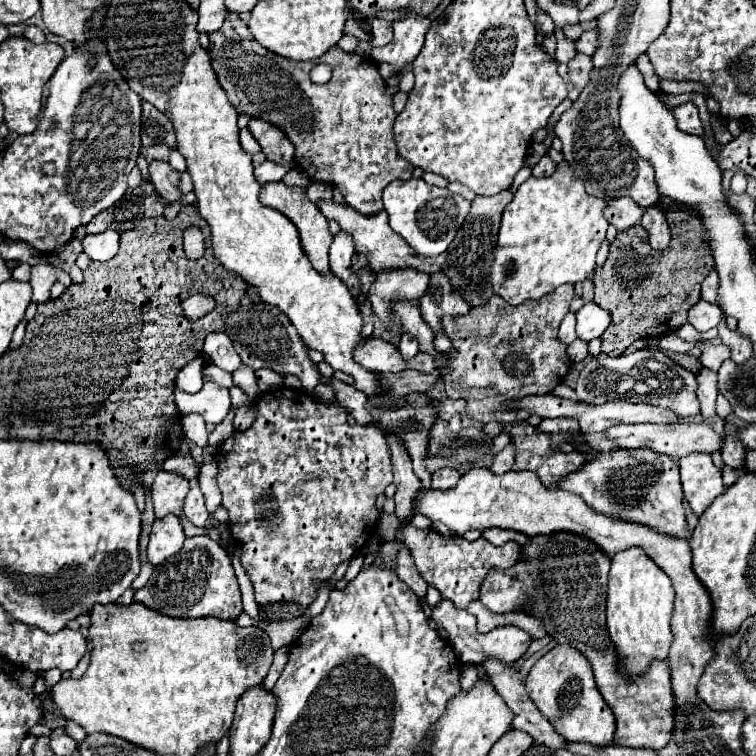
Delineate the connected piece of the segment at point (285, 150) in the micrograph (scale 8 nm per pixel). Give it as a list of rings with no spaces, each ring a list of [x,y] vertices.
[[[250,120],[248,130],[256,138],[256,142],[262,146],[262,152],[270,162],[280,166],[294,162],[294,146],[276,126],[262,120]]]

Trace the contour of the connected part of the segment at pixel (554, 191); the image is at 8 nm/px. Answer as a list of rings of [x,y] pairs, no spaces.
[[[562,160],[560,164],[556,164],[554,174],[550,176],[544,176],[544,178],[530,176],[526,182],[522,182],[512,202],[504,208],[504,214],[502,214],[498,246],[494,252],[494,264],[490,272],[494,292],[502,296],[508,304],[520,304],[530,298],[536,300],[566,282],[576,284],[590,278],[594,272],[596,252],[602,240],[606,238],[606,230],[608,230],[608,220],[604,218],[606,204],[608,204],[606,200],[586,194],[584,182],[576,178],[568,160]]]

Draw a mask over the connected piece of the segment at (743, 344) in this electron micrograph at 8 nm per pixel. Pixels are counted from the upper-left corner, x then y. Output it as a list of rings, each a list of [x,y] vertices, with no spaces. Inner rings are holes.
[[[724,320],[718,324],[718,332],[720,332],[722,342],[732,348],[732,362],[734,364],[744,364],[752,356],[752,344],[750,344],[750,340],[746,340],[746,336],[742,336],[736,330],[728,330],[728,326],[726,326]]]

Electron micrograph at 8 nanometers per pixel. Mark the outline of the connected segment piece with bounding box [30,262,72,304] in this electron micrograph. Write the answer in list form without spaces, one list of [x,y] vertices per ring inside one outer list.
[[[40,262],[32,266],[32,278],[30,278],[30,284],[34,288],[32,302],[34,304],[46,302],[50,298],[50,288],[56,281],[61,282],[65,287],[69,287],[72,283],[68,272],[56,270],[48,262]]]

